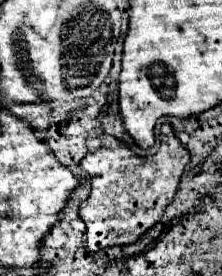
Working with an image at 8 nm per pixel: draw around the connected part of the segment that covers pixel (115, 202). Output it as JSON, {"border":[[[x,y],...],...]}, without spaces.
{"border":[[[164,124],[164,140],[158,154],[148,158],[134,156],[124,142],[112,136],[90,138],[86,140],[86,148],[88,154],[80,162],[92,182],[90,198],[80,204],[80,218],[86,224],[88,236],[86,248],[88,252],[98,252],[110,246],[134,244],[162,218],[166,206],[174,200],[190,154],[168,124]]]}

